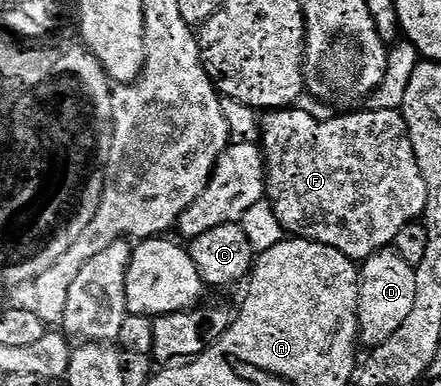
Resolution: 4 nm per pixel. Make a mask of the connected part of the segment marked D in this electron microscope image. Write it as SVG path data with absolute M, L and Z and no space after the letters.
M389 247L371 252L358 270L358 337L363 346L366 344L371 349L389 340L401 322L409 317L416 301L415 268L394 250Z

